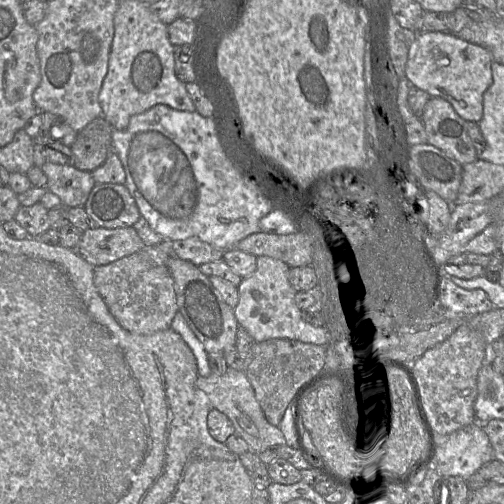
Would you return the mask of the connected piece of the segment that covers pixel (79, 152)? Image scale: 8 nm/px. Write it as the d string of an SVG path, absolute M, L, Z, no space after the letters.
M97 117L78 132L71 146L72 165L92 172L112 153L112 126L103 117Z

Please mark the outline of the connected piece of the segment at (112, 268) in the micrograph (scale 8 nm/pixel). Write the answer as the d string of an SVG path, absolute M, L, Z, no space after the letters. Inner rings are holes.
M139 251L107 265L94 266L93 274L94 284L99 294L111 314L124 329L135 334L149 335L171 327L172 320L179 309L174 290L174 279L166 265L154 264Z

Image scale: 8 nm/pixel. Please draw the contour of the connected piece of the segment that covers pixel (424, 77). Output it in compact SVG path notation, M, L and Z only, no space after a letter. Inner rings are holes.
M419 32L409 48L405 66L407 80L431 97L448 101L465 121L478 123L483 116L483 95L492 84L491 53L451 32Z

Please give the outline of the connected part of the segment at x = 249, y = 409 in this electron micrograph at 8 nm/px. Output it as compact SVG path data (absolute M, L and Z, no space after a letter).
M228 367L223 374L211 373L207 377L199 376L196 385L207 395L212 408L224 413L231 420L235 428L234 433L237 433L248 443L251 451L258 454L271 446L286 444L286 438L280 428L267 420L244 371Z

